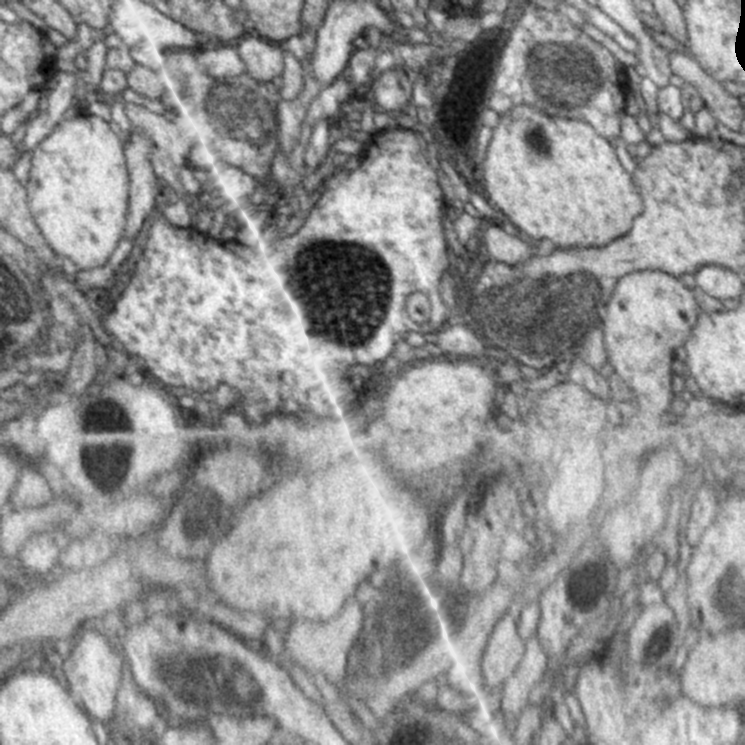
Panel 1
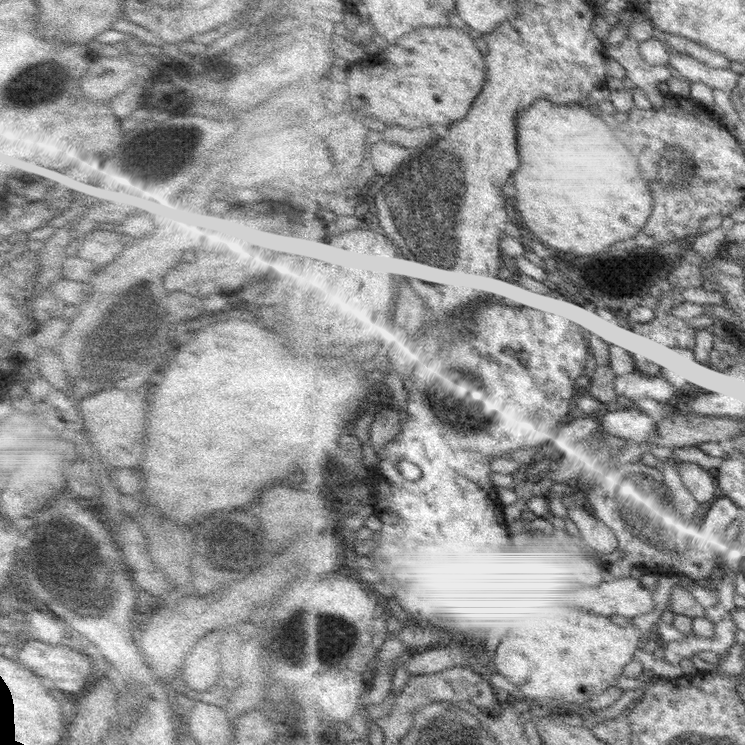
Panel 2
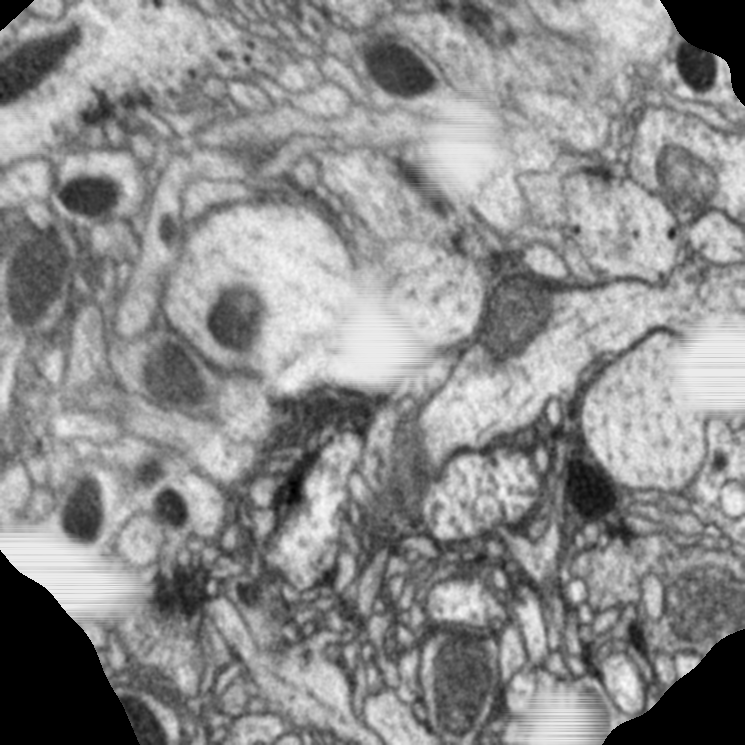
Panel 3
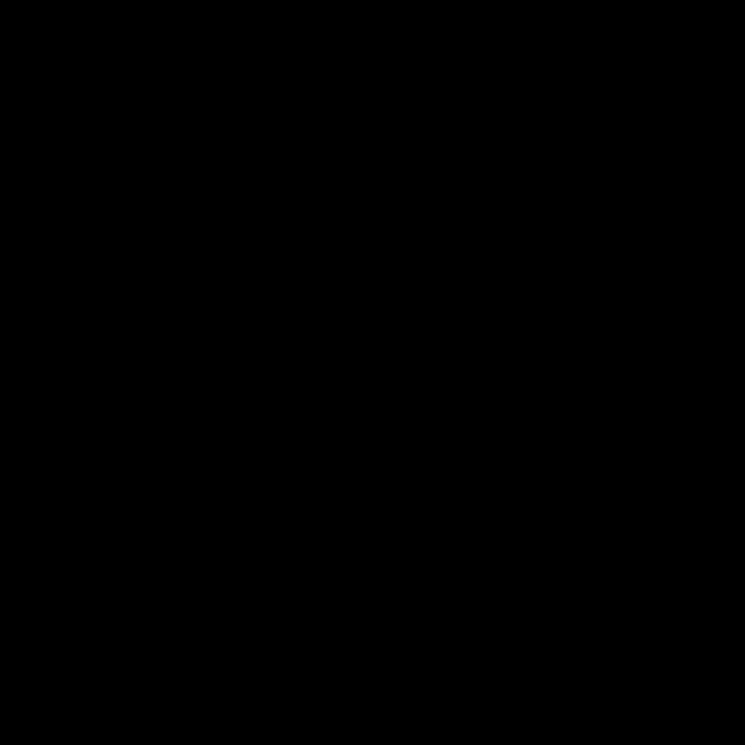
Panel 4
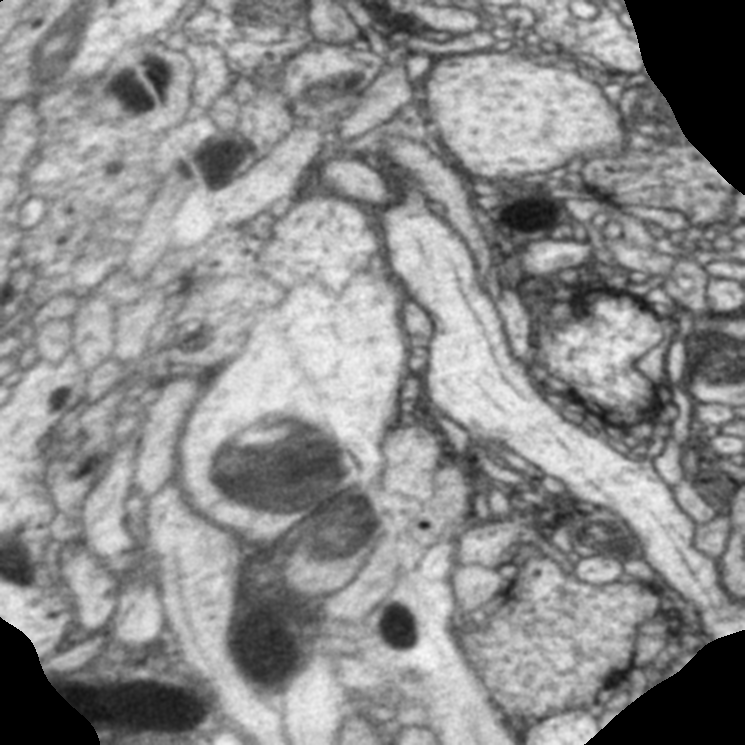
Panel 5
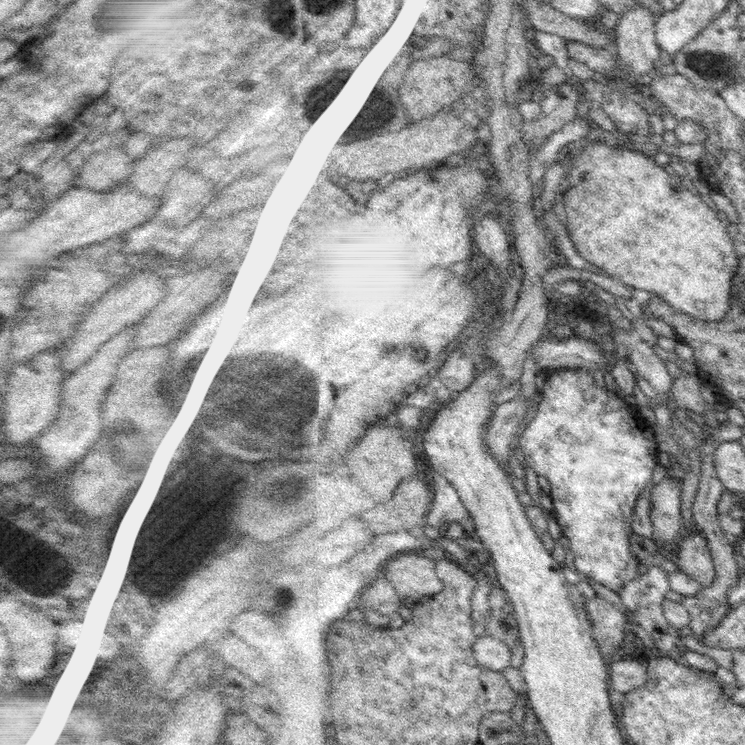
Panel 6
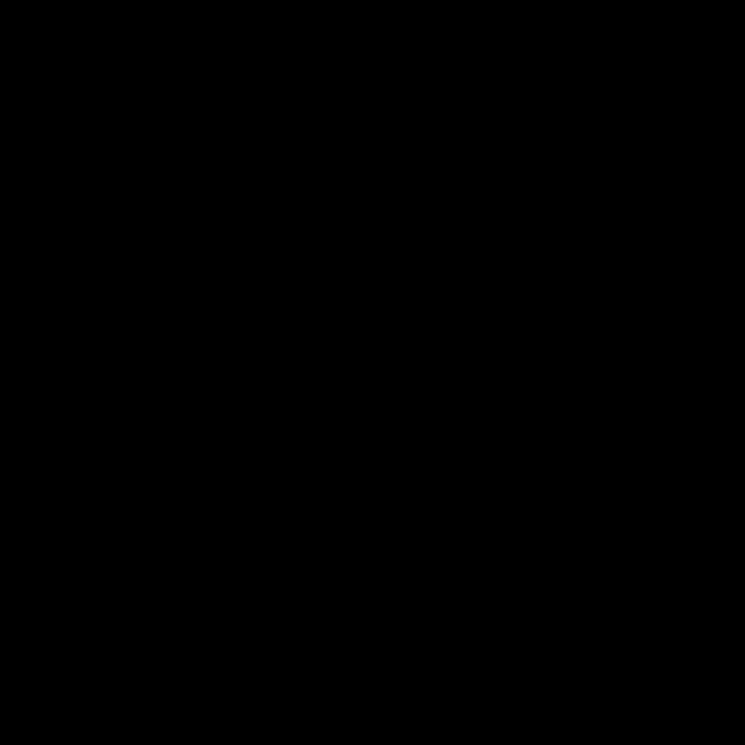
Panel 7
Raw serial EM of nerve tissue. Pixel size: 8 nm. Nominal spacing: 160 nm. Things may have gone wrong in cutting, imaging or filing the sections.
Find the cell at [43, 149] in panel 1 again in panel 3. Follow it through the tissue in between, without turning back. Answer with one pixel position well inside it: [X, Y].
[310, 692]

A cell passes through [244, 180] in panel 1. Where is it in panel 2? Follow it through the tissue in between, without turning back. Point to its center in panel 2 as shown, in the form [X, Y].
[596, 535]

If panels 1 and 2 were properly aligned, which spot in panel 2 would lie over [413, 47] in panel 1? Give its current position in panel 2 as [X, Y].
[700, 315]

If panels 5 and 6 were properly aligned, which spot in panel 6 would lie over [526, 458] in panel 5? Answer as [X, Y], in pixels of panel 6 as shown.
[473, 523]

